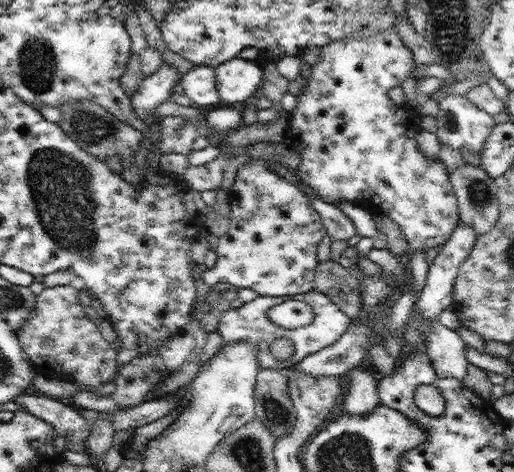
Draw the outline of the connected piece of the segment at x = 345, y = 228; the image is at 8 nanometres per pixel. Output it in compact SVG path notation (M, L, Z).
M309 197L312 208L318 211L322 224L326 229L326 235L337 240L349 240L358 235L356 227L344 210L340 210L336 205L324 202L321 199Z

